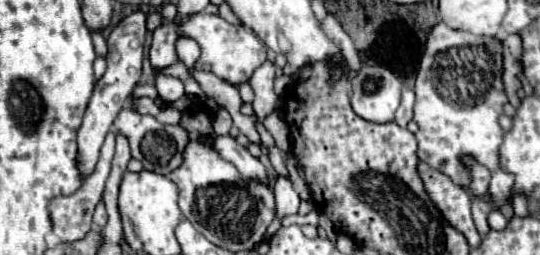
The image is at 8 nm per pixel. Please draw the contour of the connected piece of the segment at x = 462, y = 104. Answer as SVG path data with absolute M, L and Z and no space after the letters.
M438 23L432 29L432 33L428 35L426 51L424 51L424 57L420 63L416 85L414 85L414 93L416 93L414 121L418 123L418 129L420 129L416 133L418 157L424 163L428 163L430 167L434 167L436 171L448 175L456 185L460 185L464 189L470 185L470 171L462 163L462 155L468 155L476 163L490 169L492 177L490 177L488 193L482 197L472 197L472 217L474 217L476 229L482 237L486 237L486 233L490 231L490 227L488 227L488 213L490 211L498 209L506 219L510 219L514 215L512 203L510 203L514 175L502 169L500 151L498 151L502 145L502 137L504 137L498 117L504 115L504 105L508 103L508 97L504 93L504 83L502 83L502 43L496 37L478 37L474 33L450 29L446 23Z

